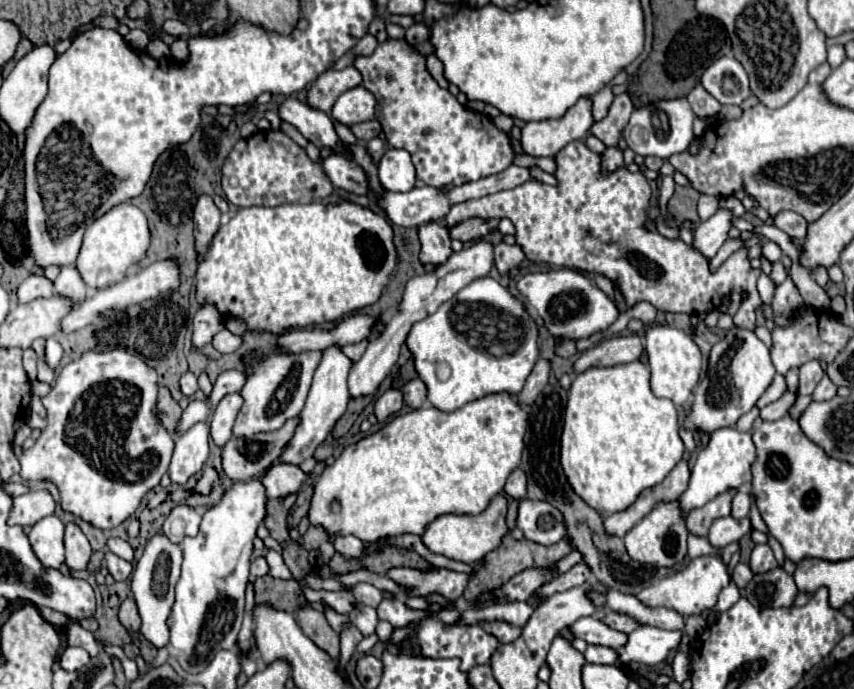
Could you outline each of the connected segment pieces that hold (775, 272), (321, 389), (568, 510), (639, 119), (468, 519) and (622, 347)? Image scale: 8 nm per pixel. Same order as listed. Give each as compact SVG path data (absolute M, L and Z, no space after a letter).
M773 262L773 270L771 270L769 278L771 278L771 282L773 282L775 286L779 286L779 284L787 278L787 270L785 270L783 262Z
M331 346L323 352L323 360L319 364L319 368L315 370L313 376L313 384L305 402L305 408L299 414L299 424L293 432L293 438L287 442L287 446L283 448L281 456L277 458L279 462L287 462L287 464L301 464L303 460L311 458L315 448L325 442L325 438L331 434L335 422L343 416L343 412L347 410L347 402L349 402L349 390L347 390L347 374L351 370L351 360L339 350L339 346Z
M549 382L543 392L537 396L537 400L531 406L529 414L529 428L525 434L525 450L523 450L523 462L521 468L527 474L529 480L529 490L527 498L529 500L545 500L551 506L555 506L563 514L563 522L567 524L567 538L571 542L571 548L579 550L583 556L583 562L589 566L591 574L605 586L625 592L625 594L635 594L641 592L643 588L655 584L661 576L669 576L677 572L677 568L671 570L661 570L657 566L641 566L633 562L623 546L623 540L619 536L613 536L605 530L603 526L603 516L587 506L569 486L563 468L559 464L559 438L563 430L563 412L567 404L567 392L559 386L559 382Z
M675 98L675 100L657 100L649 106L633 110L627 128L623 130L623 138L627 146L641 156L659 156L667 160L673 154L685 152L689 144L695 140L693 136L693 120L695 114L687 102L687 98Z
M497 494L481 514L475 514L475 516L471 516L471 514L437 516L431 524L427 524L425 532L421 534L421 540L435 554L443 554L451 560L461 560L465 564L475 564L487 552L495 550L501 544L503 536L509 530L505 524L505 514L507 514L507 500L503 494Z
M613 336L609 340L599 342L595 348L585 350L573 364L573 372L585 372L587 368L605 368L639 360L643 352L643 342L639 336Z

